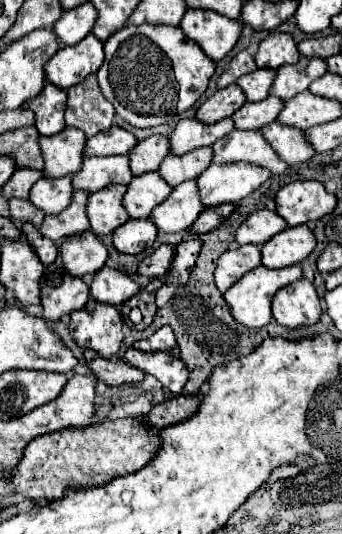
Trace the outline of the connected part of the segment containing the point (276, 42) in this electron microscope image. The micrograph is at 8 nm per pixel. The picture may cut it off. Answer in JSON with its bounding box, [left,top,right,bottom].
[255,32,301,68]

